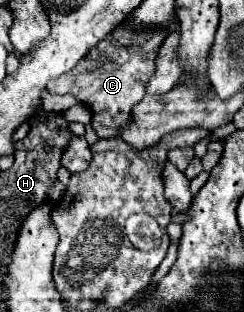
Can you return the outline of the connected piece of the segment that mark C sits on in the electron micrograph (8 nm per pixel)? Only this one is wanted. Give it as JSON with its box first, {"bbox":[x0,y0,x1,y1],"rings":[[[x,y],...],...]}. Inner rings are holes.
{"bbox":[48,27,168,137],"rings":[[[148,27],[146,31],[140,31],[132,35],[132,45],[124,47],[120,45],[114,35],[106,35],[94,49],[88,51],[84,59],[80,59],[78,67],[68,71],[66,75],[52,79],[48,83],[50,93],[70,93],[80,103],[86,103],[92,111],[92,127],[96,129],[98,137],[118,137],[120,129],[126,127],[132,121],[132,107],[144,97],[146,83],[156,71],[156,55],[166,39],[168,29],[166,27]]]}

